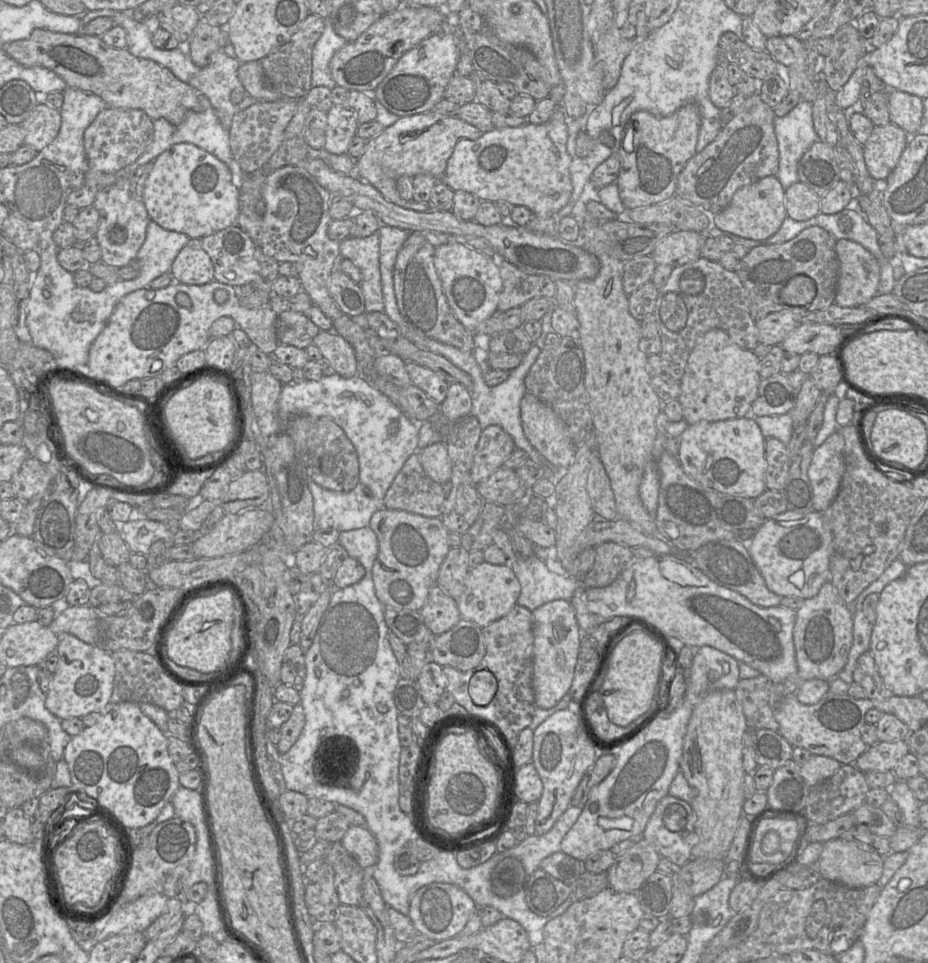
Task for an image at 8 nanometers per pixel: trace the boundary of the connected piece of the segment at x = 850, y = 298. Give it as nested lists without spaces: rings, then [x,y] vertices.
[[[837,240],[835,249],[839,259],[835,303],[841,307],[865,306],[878,294],[878,260],[864,246],[852,240]]]

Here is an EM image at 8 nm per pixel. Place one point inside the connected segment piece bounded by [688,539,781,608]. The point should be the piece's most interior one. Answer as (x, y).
(728, 563)

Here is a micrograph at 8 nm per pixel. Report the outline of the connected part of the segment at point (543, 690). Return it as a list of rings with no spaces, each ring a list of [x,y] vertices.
[[[557,599],[532,611],[532,688],[537,708],[549,709],[568,694],[581,645],[582,631],[569,600]]]

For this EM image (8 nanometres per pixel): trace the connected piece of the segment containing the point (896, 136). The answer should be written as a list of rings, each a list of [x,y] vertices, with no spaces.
[[[893,123],[874,126],[863,146],[863,153],[867,169],[878,183],[883,183],[897,166],[909,138]]]

